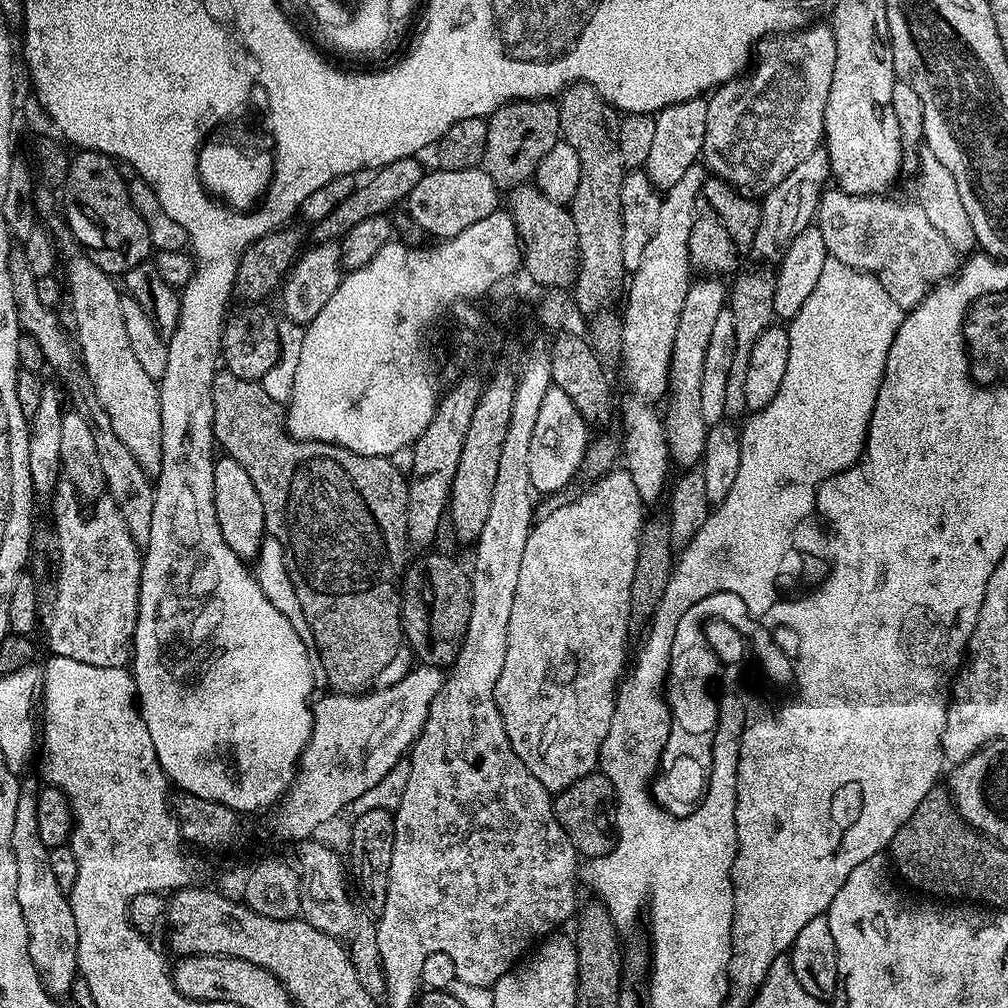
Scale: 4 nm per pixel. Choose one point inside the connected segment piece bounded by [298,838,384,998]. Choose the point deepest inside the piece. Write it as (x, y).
(324, 903)

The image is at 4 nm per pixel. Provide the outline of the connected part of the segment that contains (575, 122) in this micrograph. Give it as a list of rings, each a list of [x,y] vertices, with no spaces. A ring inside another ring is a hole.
[[[569,84],[559,93],[558,107],[563,143],[574,146],[580,163],[578,190],[574,190],[570,205],[574,230],[578,230],[574,304],[579,311],[600,314],[611,309],[608,307],[619,296],[621,299],[626,284],[622,262],[622,182],[626,169],[618,151],[621,117],[592,84]]]

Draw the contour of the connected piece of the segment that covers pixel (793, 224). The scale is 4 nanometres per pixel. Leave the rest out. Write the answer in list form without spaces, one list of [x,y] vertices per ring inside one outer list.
[[[821,146],[815,148],[810,158],[802,158],[774,190],[770,190],[762,197],[760,204],[760,221],[758,230],[754,234],[751,255],[757,256],[760,262],[778,262],[790,250],[790,242],[802,234],[815,221],[816,211],[820,208],[820,200],[824,197],[826,185],[830,180],[830,169],[828,166],[828,150]]]

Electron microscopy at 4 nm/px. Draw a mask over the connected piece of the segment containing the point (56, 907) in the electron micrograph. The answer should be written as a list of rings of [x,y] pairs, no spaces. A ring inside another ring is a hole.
[[[25,775],[20,780],[17,809],[11,835],[11,849],[17,863],[17,899],[22,909],[28,935],[28,953],[38,970],[41,982],[53,997],[67,997],[78,977],[78,926],[75,925],[71,899],[55,881],[50,865],[51,849],[38,834],[37,794],[39,779]]]

